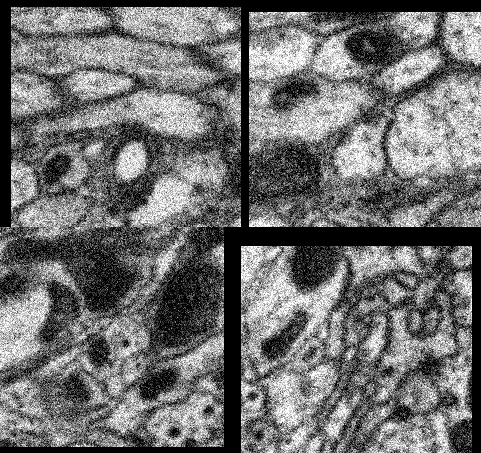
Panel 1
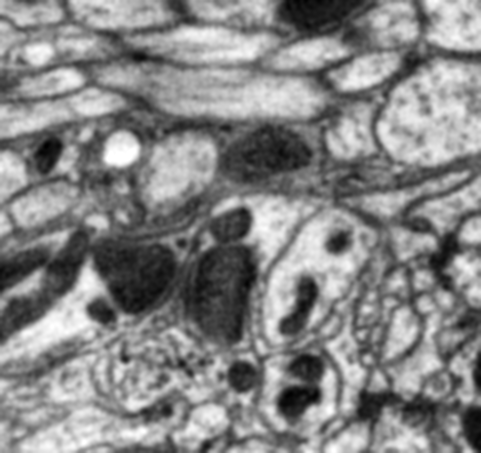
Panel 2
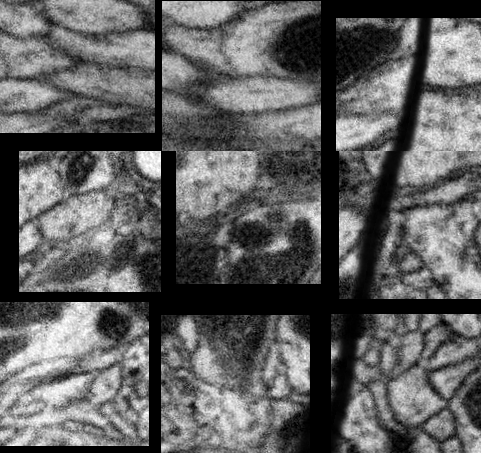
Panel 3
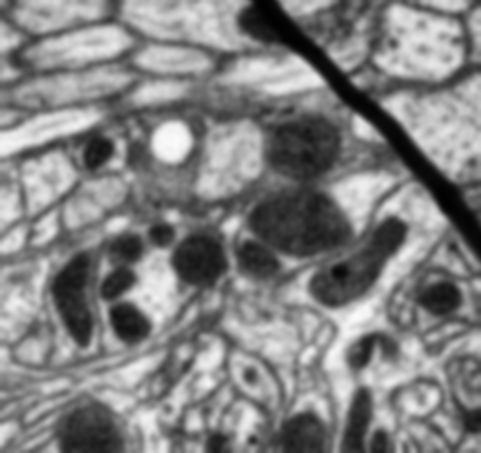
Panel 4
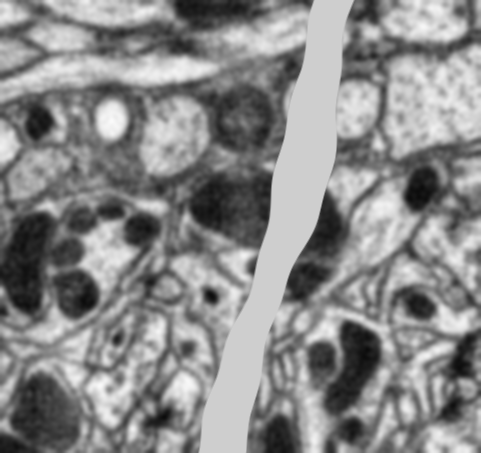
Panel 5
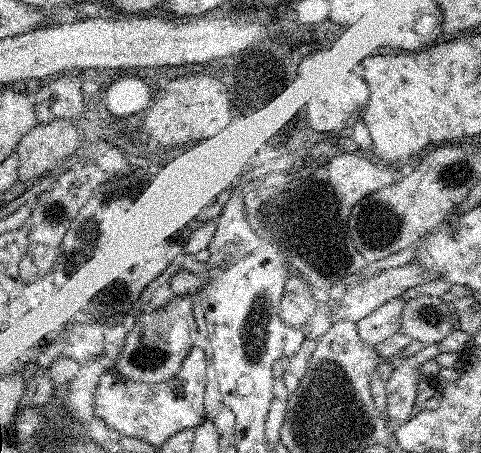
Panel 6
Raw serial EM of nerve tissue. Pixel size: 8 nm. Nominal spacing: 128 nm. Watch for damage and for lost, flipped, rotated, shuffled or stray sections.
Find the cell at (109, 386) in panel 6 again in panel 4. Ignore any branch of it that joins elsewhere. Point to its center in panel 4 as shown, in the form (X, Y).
(159, 421)

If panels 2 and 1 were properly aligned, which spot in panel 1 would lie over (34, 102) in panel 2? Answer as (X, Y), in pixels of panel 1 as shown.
(45, 108)

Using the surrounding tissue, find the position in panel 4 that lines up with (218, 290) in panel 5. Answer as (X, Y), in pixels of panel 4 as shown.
(282, 307)

